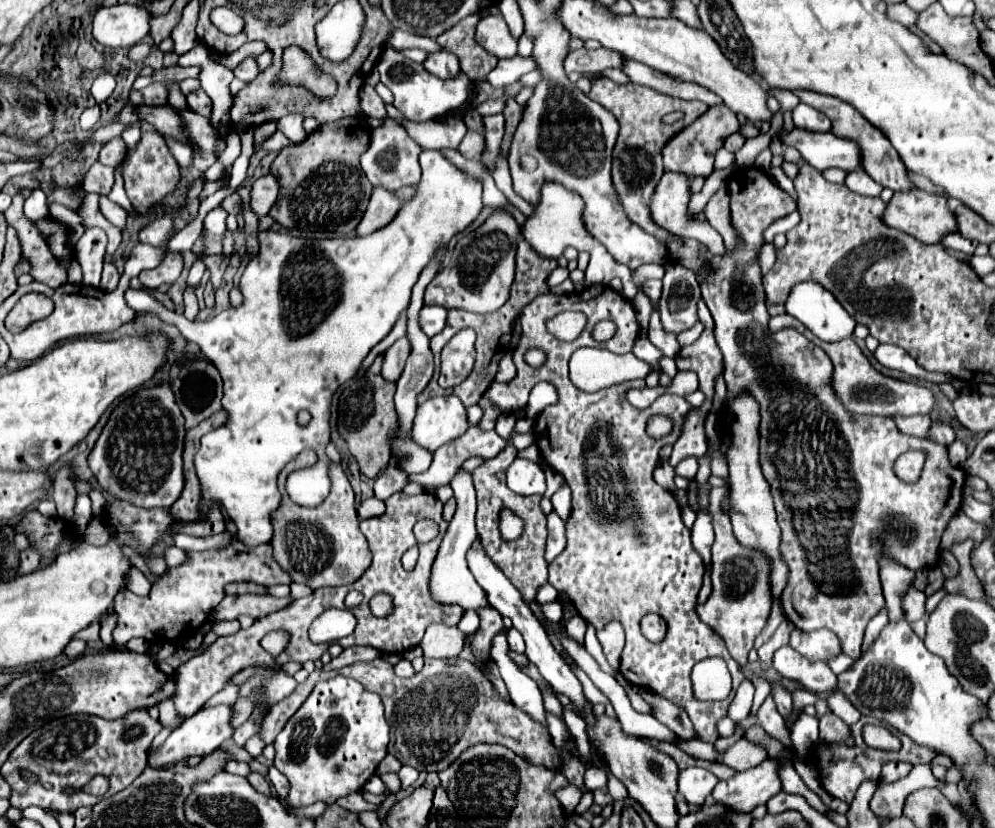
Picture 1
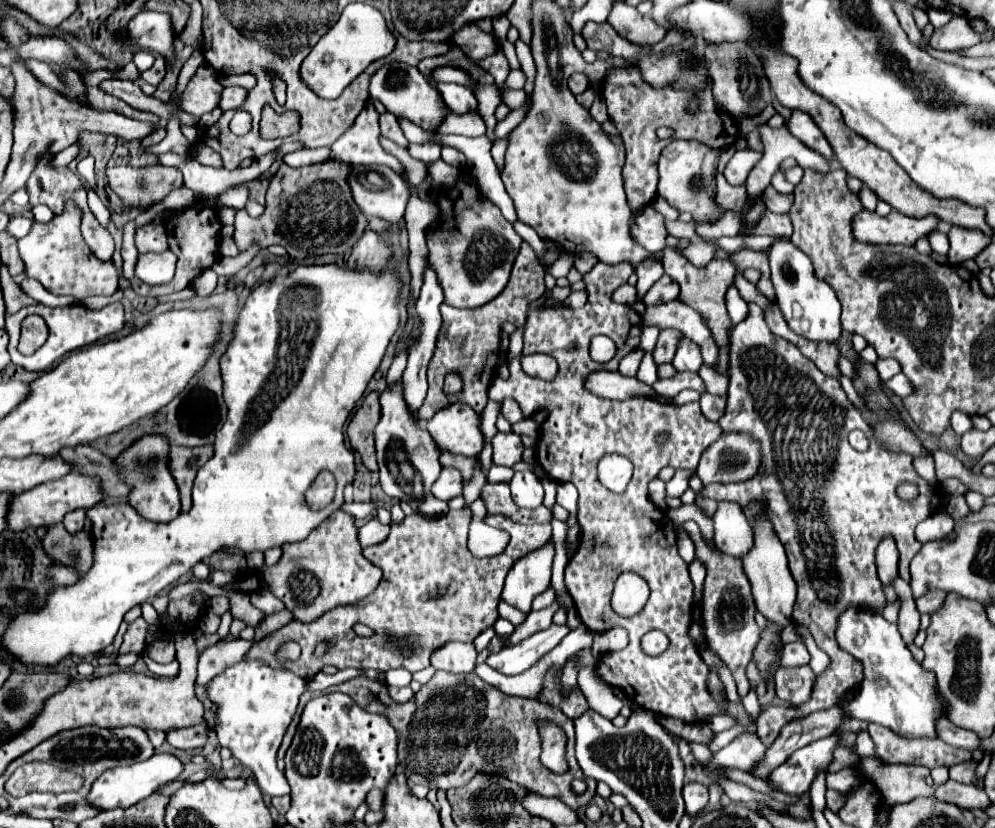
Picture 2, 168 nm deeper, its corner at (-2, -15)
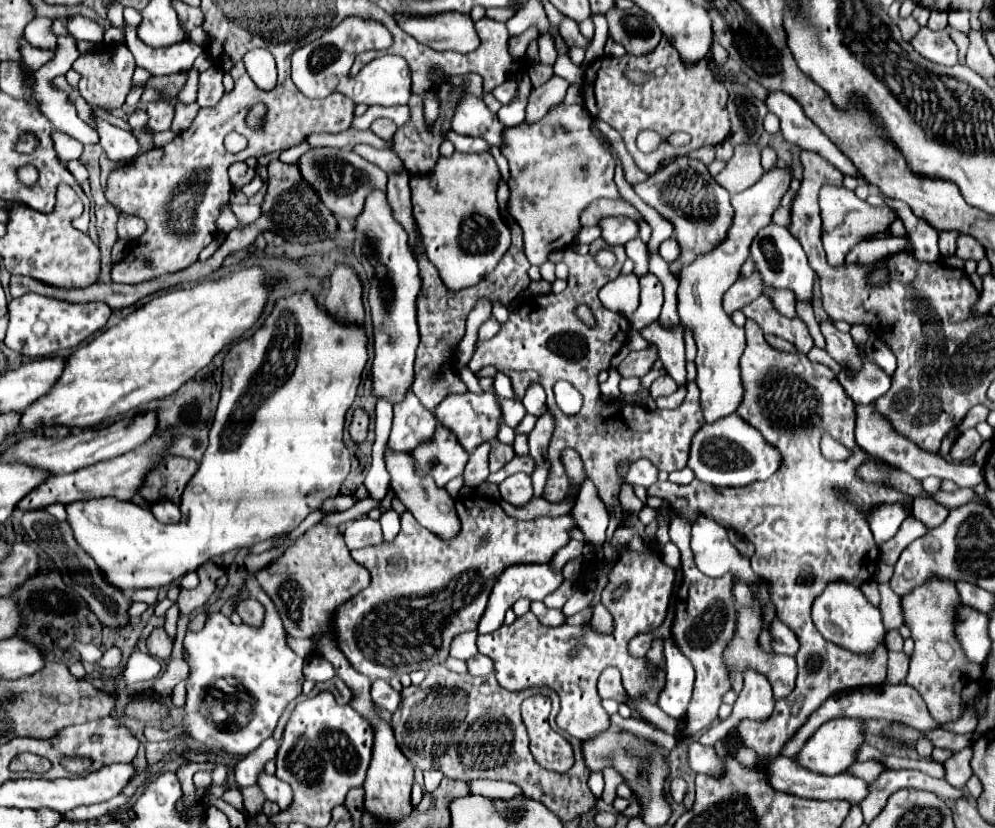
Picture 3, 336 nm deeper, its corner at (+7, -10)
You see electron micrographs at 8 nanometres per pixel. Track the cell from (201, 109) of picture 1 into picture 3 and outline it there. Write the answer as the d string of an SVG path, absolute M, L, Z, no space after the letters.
M35 17L25 29L25 37L31 45L47 51L55 51L57 47L57 37L51 33L51 19L47 17Z

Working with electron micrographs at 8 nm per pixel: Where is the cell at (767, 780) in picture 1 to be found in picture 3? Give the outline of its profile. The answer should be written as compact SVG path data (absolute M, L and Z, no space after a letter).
M841 717L841 719L831 719L819 727L819 731L807 741L803 751L795 757L803 767L811 771L819 771L823 775L837 775L847 771L849 765L857 761L857 751L865 743L865 727L863 719L851 719L851 717Z

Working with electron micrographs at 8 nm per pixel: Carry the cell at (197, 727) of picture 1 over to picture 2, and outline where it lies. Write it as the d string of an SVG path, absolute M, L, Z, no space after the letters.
M158 752L154 754L150 760L144 760L144 762L138 762L138 764L132 764L132 766L120 766L120 768L112 768L108 772L104 772L104 776L100 776L94 784L92 784L92 790L90 790L90 796L88 800L92 804L98 804L100 808L104 810L110 810L110 808L126 808L126 806L132 806L136 804L138 800L144 800L146 796L150 796L152 792L160 790L164 784L170 784L174 780L180 778L184 770L184 762L176 756L172 756L170 752Z

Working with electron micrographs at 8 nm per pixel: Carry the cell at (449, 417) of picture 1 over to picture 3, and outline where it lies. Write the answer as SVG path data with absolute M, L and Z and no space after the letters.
M467 391L463 395L445 397L437 407L437 421L447 425L447 429L451 429L457 435L459 443L471 453L481 443L497 437L499 425L503 421L503 413L501 413L501 405L497 403L497 397L491 391L483 391L483 393Z

